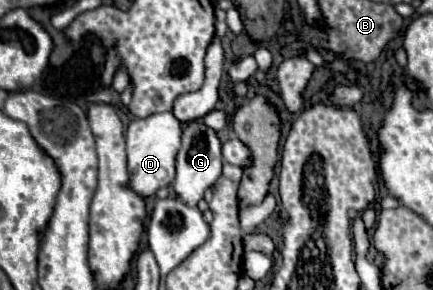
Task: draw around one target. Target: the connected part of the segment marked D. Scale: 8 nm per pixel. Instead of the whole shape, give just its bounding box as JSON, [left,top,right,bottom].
[125,112,181,198]

